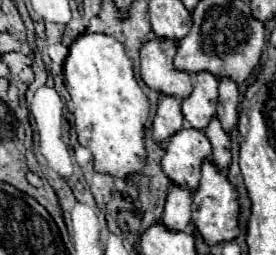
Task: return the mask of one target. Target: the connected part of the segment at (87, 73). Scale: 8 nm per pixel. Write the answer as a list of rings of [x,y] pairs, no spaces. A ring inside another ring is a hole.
[[[84,33],[70,47],[64,73],[74,103],[78,141],[92,151],[96,171],[114,177],[136,175],[144,167],[144,123],[150,103],[134,79],[124,45],[112,35]]]

